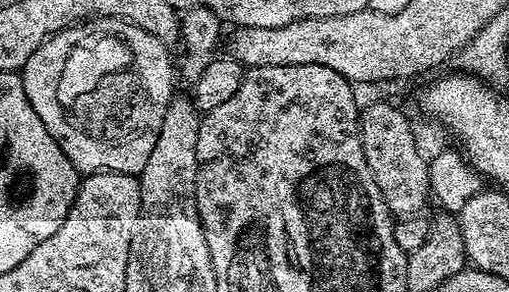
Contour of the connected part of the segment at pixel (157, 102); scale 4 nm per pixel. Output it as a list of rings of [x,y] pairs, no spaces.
[[[92,17],[70,25],[52,35],[32,54],[20,70],[24,95],[32,103],[32,111],[40,115],[40,123],[48,127],[48,135],[68,155],[79,174],[132,173],[140,175],[164,123],[168,103],[175,96],[176,65],[170,62],[171,50],[156,35],[140,31],[127,21],[111,17]]]

